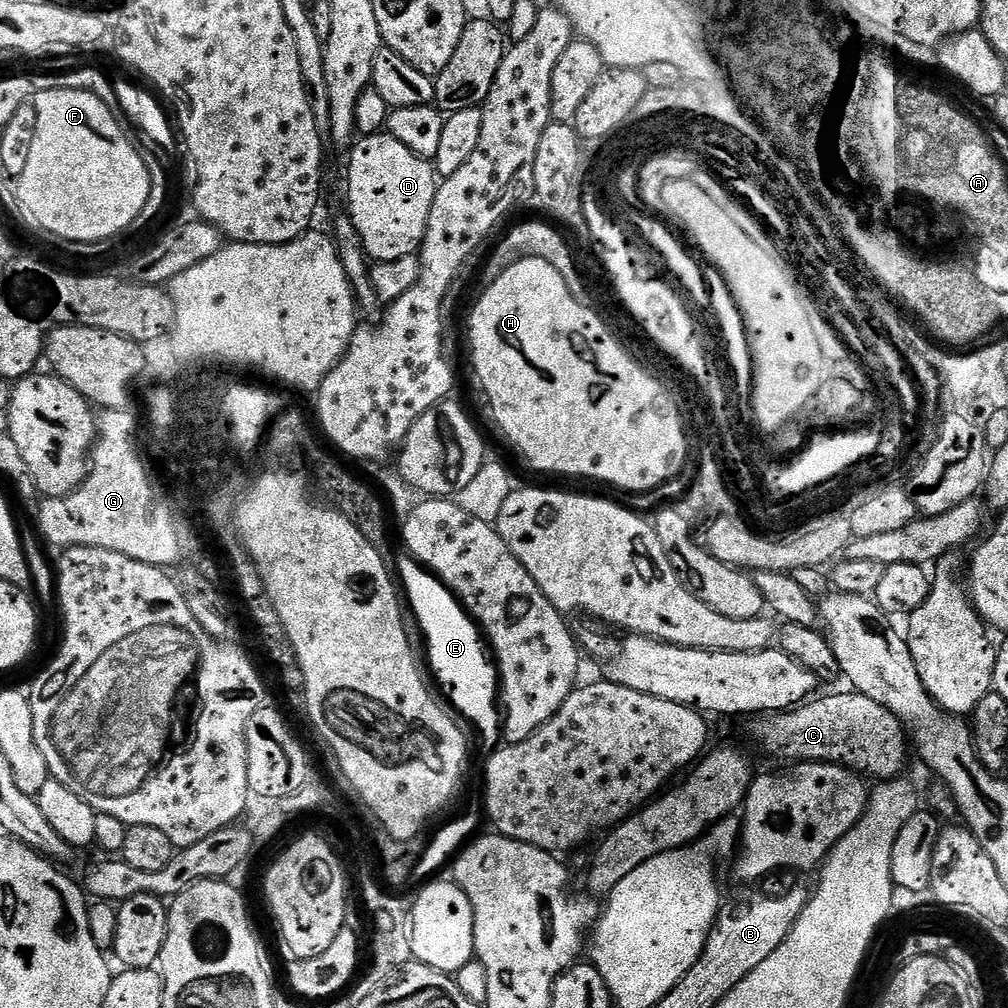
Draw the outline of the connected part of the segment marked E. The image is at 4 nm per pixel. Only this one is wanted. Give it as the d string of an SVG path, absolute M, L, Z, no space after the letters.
M428 579L432 580L420 580L413 586L412 608L428 639L428 660L432 663L432 672L441 690L448 695L447 703L452 703L470 723L476 724L486 743L499 745L502 716L498 711L498 672L486 651L481 629L439 579Z

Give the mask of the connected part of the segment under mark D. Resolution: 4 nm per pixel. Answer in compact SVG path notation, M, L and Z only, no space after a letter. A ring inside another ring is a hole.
M389 134L360 136L348 154L346 215L354 222L369 257L379 262L419 253L438 187L435 167Z

